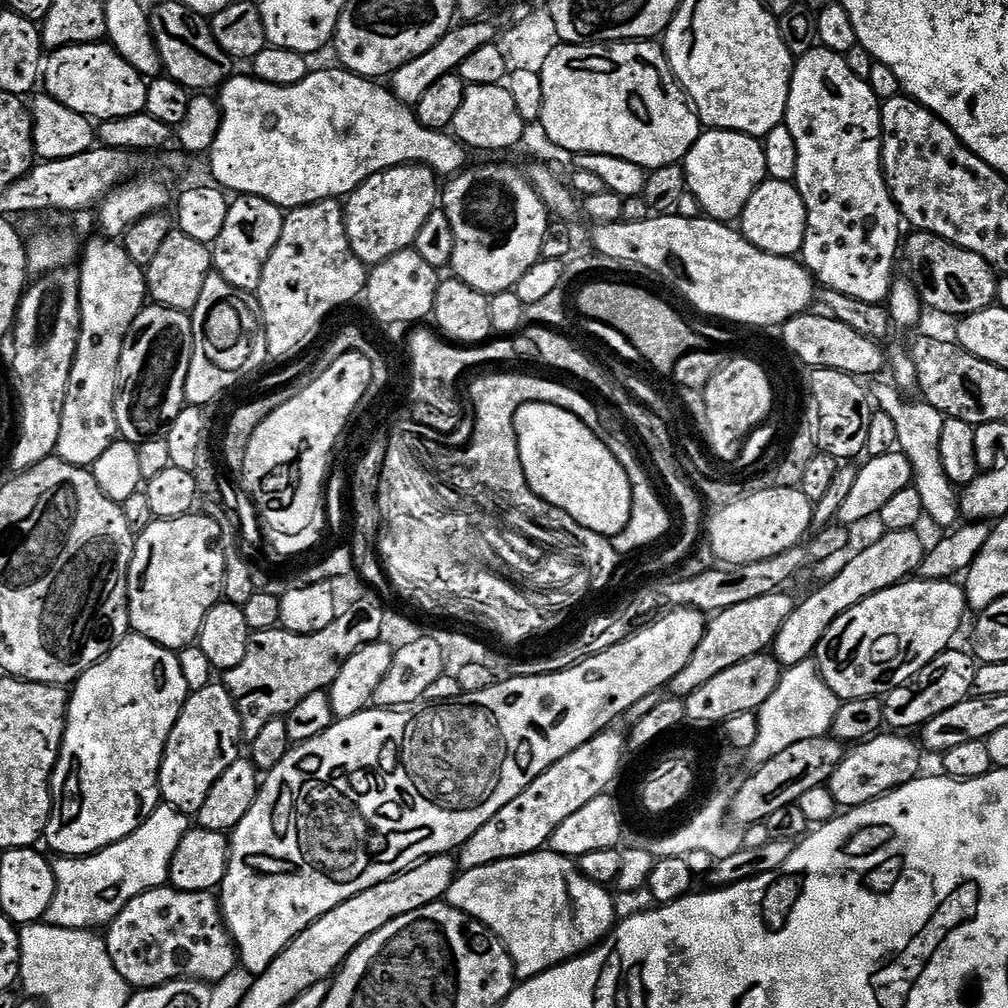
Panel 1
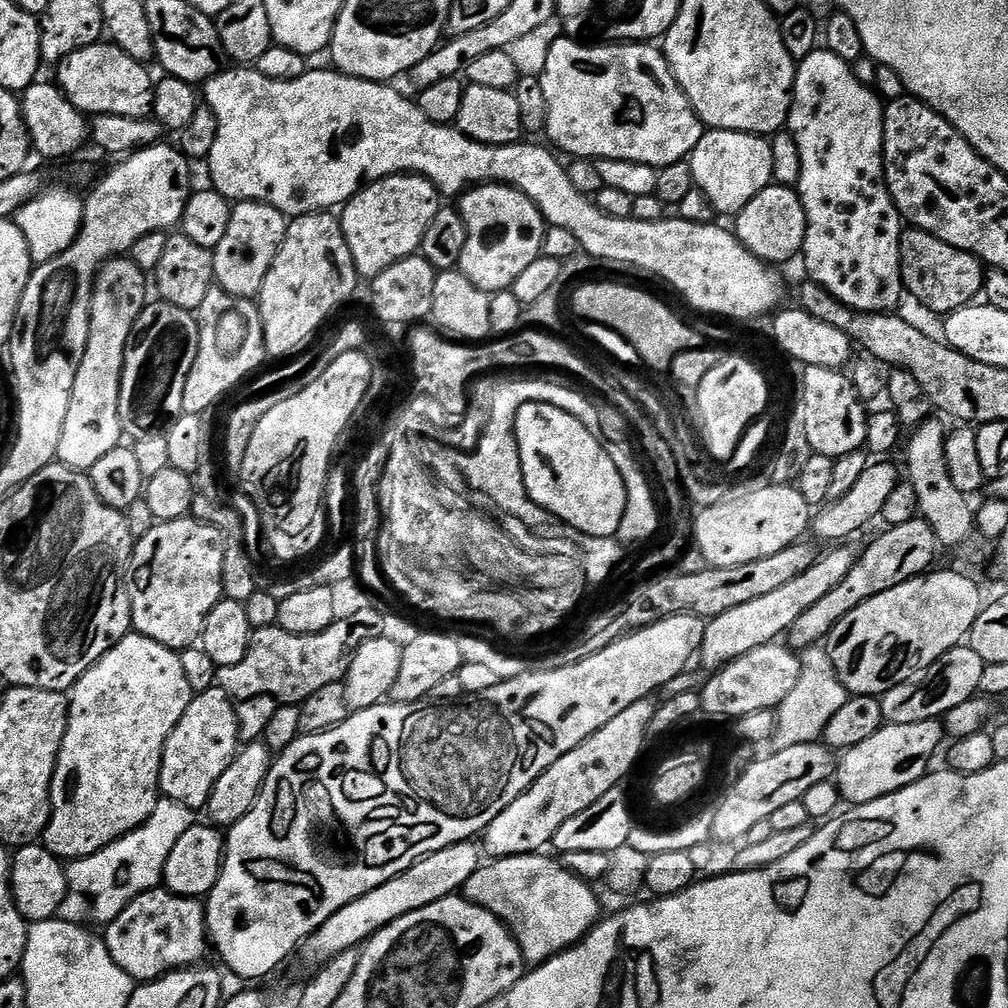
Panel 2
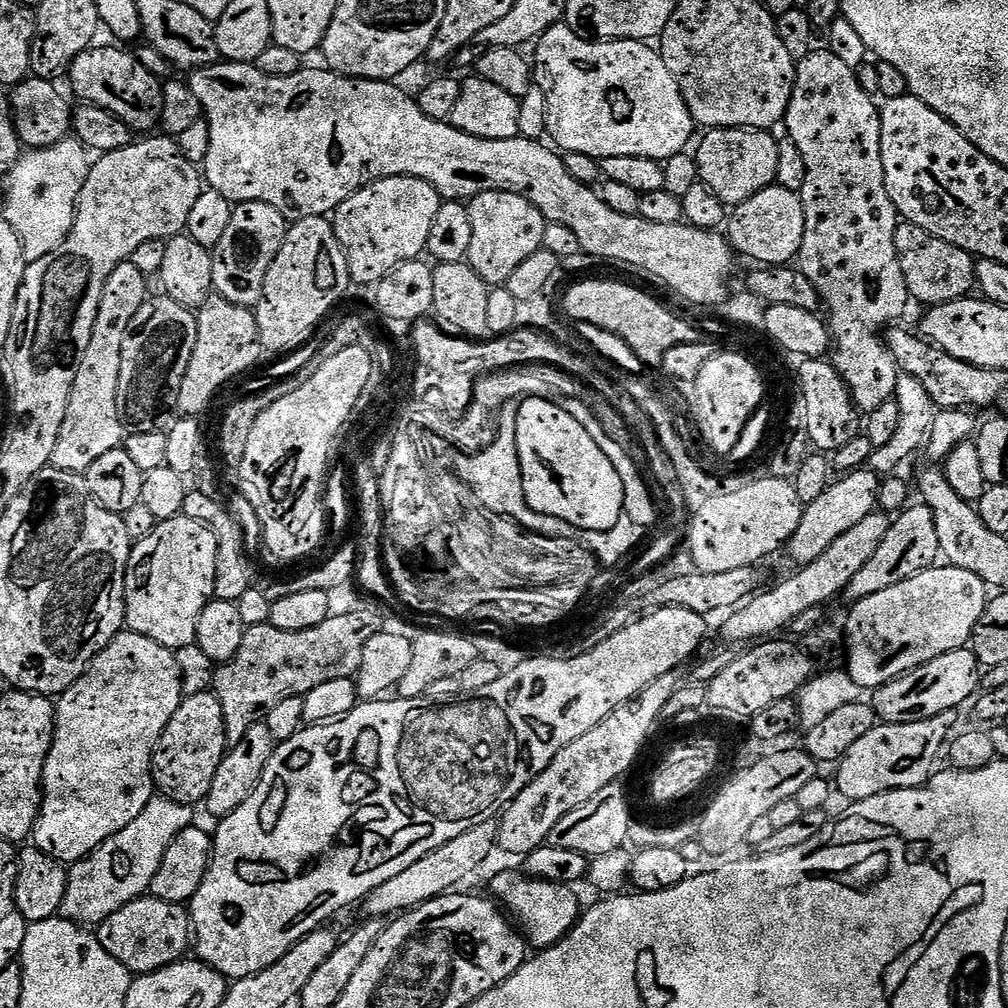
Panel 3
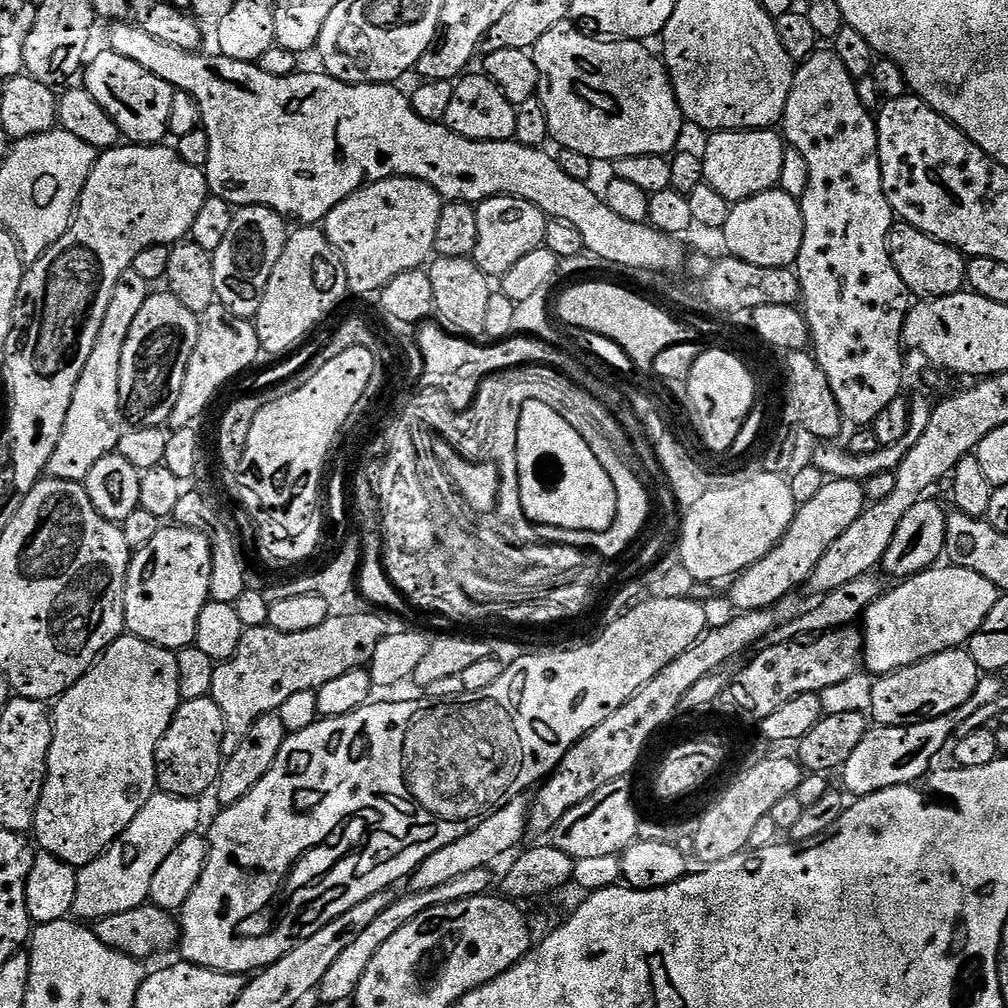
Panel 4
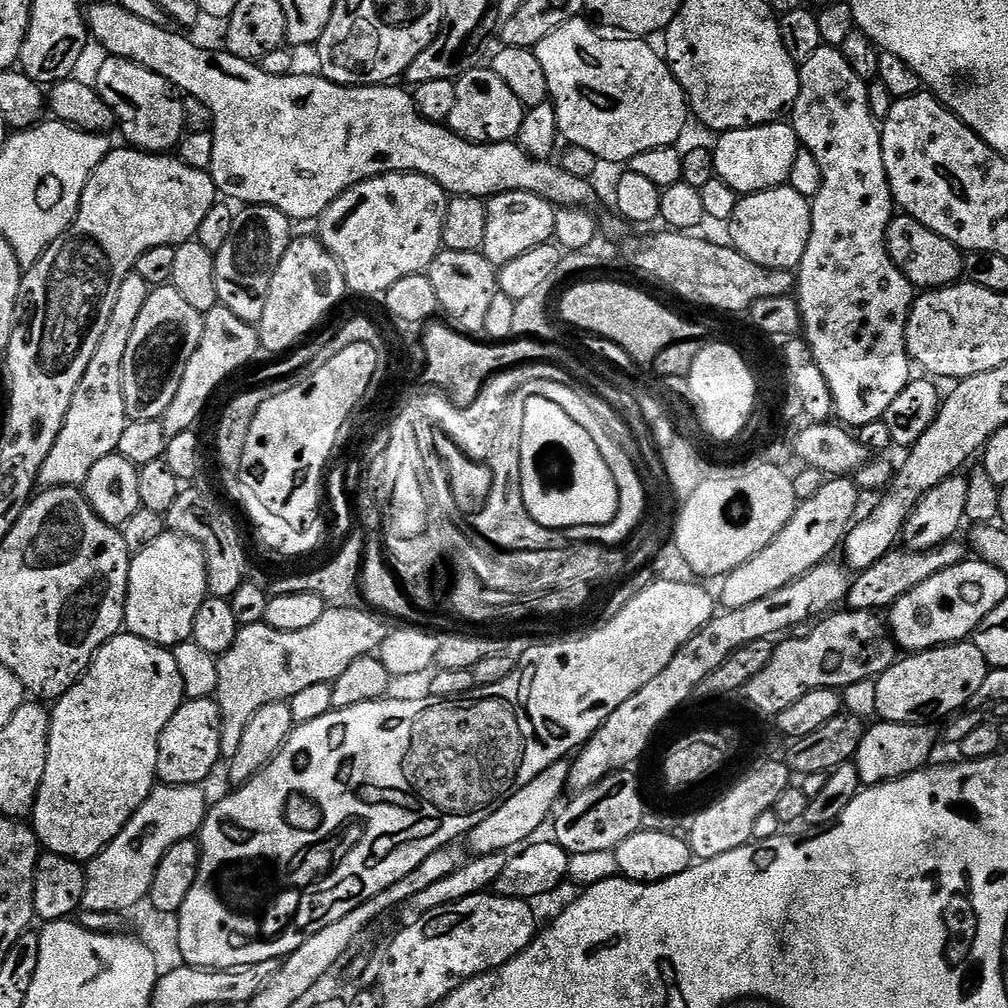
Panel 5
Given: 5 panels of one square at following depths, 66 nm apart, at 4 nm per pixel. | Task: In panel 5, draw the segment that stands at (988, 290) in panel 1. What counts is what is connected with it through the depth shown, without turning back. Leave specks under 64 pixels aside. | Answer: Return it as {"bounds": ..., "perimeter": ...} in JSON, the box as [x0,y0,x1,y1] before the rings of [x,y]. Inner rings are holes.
{"bounds":[884,215,965,290],"perimeter":[[[893,215],[888,223],[884,241],[888,243],[890,258],[911,282],[913,289],[935,290],[961,283],[964,276],[965,253],[957,244],[934,234],[934,230],[922,226],[922,222],[918,222],[912,216]]]}

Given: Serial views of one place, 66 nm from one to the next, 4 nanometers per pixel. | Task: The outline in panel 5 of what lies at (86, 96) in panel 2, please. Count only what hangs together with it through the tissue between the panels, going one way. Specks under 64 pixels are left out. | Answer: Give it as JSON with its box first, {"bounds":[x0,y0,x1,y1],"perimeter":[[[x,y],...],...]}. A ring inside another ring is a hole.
{"bounds":[94,56,185,154],"perimeter":[[[108,56],[96,72],[94,87],[115,114],[119,131],[124,131],[128,139],[125,141],[131,147],[142,152],[168,154],[185,136],[184,100],[181,93],[169,80],[154,74],[154,70],[146,70],[146,66],[126,58]]]}

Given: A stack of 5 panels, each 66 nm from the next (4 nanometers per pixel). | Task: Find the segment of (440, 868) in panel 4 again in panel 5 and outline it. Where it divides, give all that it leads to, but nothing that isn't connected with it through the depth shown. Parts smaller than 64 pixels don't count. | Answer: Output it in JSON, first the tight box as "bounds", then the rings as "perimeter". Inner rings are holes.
{"bounds":[467,759,569,856],"perimeter":[[[567,759],[559,760],[557,764],[551,764],[546,770],[542,770],[542,774],[538,774],[538,778],[534,778],[534,782],[522,786],[522,790],[514,793],[506,803],[499,804],[489,816],[482,818],[482,822],[478,826],[474,826],[468,833],[467,851],[472,856],[485,856],[495,852],[508,854],[527,845],[536,836],[535,832],[547,822],[548,815],[550,815],[550,820],[554,809],[561,803],[560,795],[565,795],[568,786],[569,767]]]}

